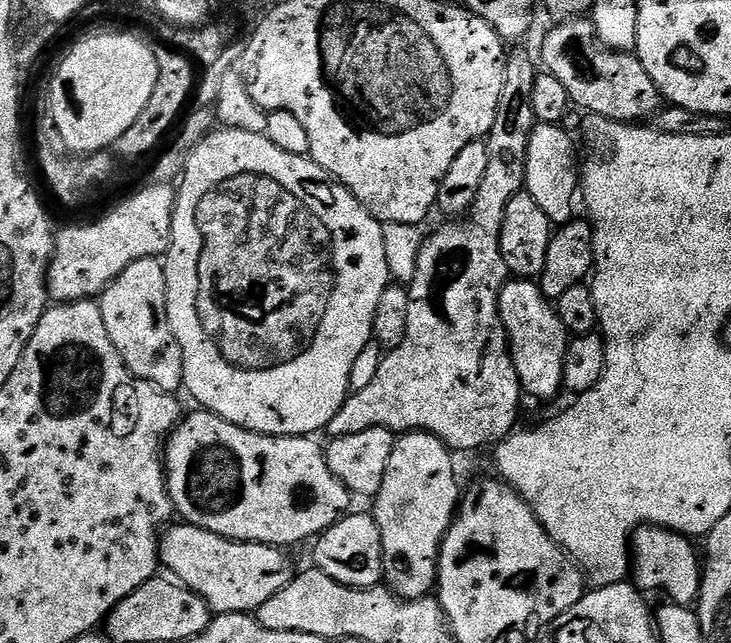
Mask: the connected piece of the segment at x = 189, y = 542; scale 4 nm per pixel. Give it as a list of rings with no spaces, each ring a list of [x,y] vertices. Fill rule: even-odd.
[[[183,522],[173,523],[160,538],[161,565],[165,569],[168,567],[173,572],[171,575],[185,588],[197,592],[216,614],[255,613],[266,598],[272,598],[282,590],[282,586],[290,583],[294,567],[284,552],[287,551],[271,544],[243,544],[227,540],[218,534],[210,534],[210,530]]]

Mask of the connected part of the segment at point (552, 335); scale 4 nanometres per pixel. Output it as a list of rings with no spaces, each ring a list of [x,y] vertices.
[[[512,278],[500,291],[500,317],[508,331],[508,346],[512,350],[514,370],[520,379],[520,387],[536,400],[552,400],[564,388],[564,359],[570,343],[570,333],[562,326],[562,318],[558,318],[556,306],[545,296],[539,283],[528,278]]]

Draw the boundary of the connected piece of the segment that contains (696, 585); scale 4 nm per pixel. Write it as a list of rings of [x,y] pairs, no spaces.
[[[641,525],[630,540],[629,567],[633,585],[646,594],[658,590],[666,592],[675,604],[684,607],[693,605],[699,597],[702,568],[691,544],[691,539],[679,532],[656,525]]]

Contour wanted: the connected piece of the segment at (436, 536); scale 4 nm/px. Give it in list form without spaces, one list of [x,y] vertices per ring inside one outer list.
[[[428,432],[403,433],[390,454],[382,490],[374,497],[376,505],[370,508],[382,538],[383,583],[402,600],[422,600],[435,589],[440,544],[462,499],[452,456],[437,436]]]

